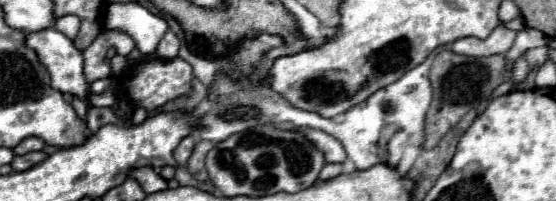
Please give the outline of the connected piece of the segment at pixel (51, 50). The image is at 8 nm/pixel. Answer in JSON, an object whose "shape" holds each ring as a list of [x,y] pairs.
{"shape":[[[54,27],[26,33],[26,45],[36,51],[40,63],[52,77],[52,87],[62,93],[86,97],[88,81],[82,71],[82,53]]]}

